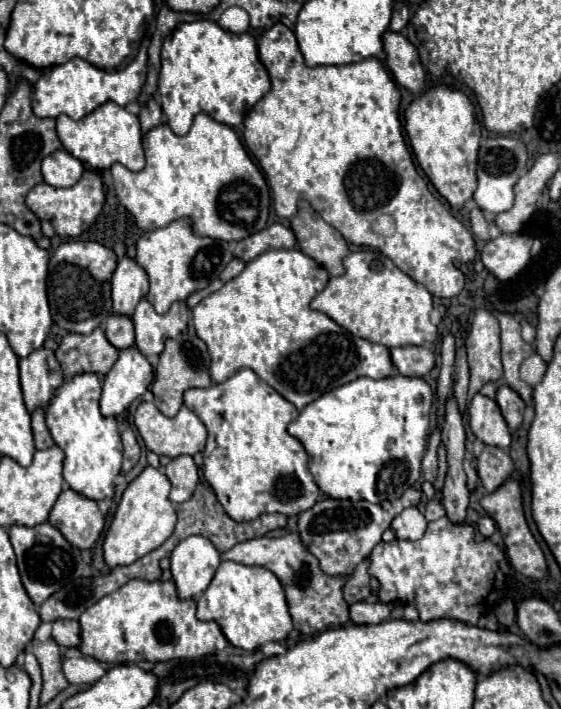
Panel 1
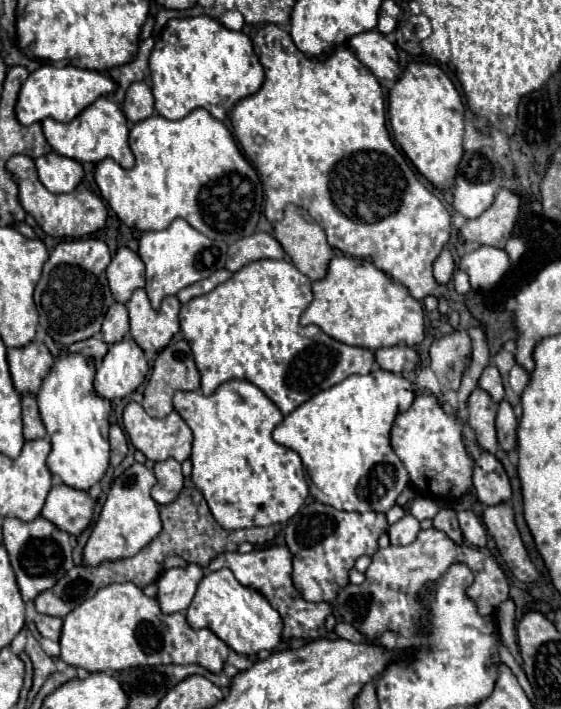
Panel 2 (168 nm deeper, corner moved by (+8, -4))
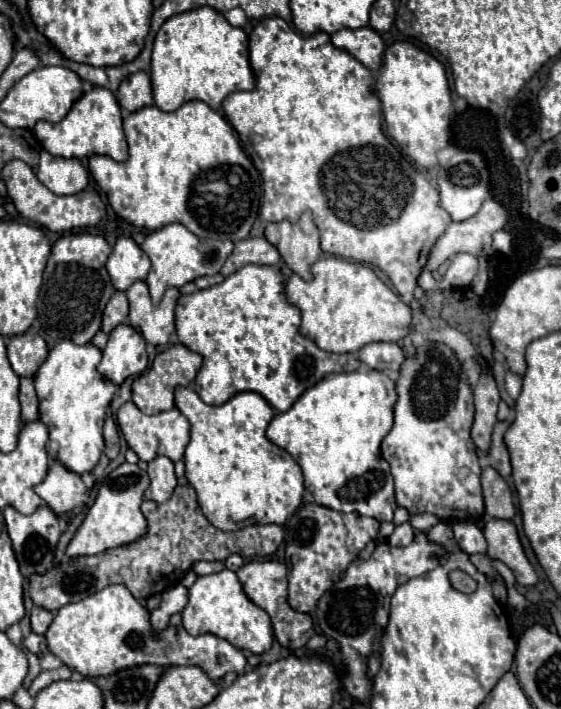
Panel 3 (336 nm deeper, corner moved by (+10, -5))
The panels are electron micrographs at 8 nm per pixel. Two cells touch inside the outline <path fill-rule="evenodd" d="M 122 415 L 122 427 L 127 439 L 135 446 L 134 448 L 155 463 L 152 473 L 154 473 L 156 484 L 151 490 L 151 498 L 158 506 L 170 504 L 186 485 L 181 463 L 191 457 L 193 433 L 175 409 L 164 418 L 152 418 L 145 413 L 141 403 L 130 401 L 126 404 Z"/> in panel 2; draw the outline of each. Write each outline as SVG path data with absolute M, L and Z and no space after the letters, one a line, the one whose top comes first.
M130 401L126 404L122 415L122 427L127 439L135 446L134 448L145 454L148 460L160 462L167 458L174 458L182 463L191 457L193 433L175 409L164 418L152 418L145 413L141 403Z
M167 458L167 460L154 463L155 467L152 473L154 473L156 484L151 490L151 498L158 506L166 506L175 500L186 485L181 471L181 463L174 458Z

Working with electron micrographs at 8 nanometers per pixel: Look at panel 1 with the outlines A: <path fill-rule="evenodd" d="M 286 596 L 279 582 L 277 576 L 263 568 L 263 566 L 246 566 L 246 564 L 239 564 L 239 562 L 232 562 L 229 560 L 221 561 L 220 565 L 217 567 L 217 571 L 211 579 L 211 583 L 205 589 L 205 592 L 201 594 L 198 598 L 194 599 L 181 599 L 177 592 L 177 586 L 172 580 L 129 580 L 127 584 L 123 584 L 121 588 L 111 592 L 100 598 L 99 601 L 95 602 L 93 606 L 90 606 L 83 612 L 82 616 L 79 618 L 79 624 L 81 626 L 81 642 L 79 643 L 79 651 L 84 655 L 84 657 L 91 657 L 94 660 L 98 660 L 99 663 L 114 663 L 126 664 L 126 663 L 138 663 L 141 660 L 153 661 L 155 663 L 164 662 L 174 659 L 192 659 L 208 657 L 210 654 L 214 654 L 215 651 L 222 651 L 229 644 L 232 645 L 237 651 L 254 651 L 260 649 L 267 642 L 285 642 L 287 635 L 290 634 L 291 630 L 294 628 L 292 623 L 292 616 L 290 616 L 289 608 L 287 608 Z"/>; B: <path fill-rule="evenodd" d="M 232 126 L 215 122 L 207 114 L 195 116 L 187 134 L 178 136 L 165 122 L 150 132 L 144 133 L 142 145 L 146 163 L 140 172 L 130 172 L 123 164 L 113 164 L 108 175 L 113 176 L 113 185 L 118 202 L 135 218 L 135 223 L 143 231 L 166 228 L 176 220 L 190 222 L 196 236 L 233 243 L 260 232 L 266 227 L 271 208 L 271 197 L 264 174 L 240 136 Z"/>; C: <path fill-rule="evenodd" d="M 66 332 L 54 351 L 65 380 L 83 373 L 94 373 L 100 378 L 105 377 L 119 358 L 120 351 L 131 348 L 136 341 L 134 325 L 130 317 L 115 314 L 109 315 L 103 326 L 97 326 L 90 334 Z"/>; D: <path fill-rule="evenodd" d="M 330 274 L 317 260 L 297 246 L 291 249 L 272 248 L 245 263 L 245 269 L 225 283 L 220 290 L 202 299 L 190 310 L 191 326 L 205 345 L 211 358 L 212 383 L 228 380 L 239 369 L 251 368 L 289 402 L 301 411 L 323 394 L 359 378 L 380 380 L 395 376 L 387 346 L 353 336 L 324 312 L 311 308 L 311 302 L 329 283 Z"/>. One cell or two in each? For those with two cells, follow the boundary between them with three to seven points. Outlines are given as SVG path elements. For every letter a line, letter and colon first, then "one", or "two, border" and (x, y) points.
A: two, border (195, 600), (196, 616), (201, 620), (212, 619), (229, 643)
B: one
C: two, border (103, 326), (104, 336), (119, 351)
D: one

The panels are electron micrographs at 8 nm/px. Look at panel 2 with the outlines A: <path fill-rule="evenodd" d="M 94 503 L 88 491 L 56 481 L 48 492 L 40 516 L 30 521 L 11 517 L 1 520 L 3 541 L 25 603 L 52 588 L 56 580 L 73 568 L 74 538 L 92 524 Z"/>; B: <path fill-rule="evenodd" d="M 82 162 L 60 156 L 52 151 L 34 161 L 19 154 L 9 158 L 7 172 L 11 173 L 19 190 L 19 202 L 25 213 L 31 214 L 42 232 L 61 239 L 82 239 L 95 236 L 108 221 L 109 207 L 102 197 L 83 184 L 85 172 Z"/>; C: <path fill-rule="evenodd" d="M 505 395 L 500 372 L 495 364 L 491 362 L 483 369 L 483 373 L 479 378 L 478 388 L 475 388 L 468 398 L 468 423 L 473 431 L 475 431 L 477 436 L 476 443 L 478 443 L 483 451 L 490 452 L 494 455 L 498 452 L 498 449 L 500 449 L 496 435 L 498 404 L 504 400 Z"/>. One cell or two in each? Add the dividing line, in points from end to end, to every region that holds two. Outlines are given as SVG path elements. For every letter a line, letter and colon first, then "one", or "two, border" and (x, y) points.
A: two, border (40, 516), (42, 515), (62, 528), (73, 539)
B: two, border (35, 161), (37, 177), (50, 191), (55, 193), (68, 192), (82, 182)
C: two, border (478, 387), (482, 387), (497, 405)

